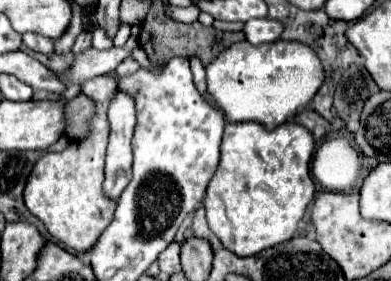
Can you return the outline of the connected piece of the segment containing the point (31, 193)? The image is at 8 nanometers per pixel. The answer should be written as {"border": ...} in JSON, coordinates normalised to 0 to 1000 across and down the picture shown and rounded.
{"border":[[[248,270],[217,306],[207,306],[207,335],[238,356],[243,406],[228,420],[228,484],[207,498],[187,498],[161,541],[115,541],[84,591],[69,626],[69,655],[59,676],[64,733],[79,762],[90,762],[120,811],[120,826],[151,861],[192,883],[197,897],[233,890],[258,826],[279,804],[294,719],[263,698],[263,598],[269,598],[269,527],[279,477],[274,384],[299,320],[299,292],[289,270]]]}

